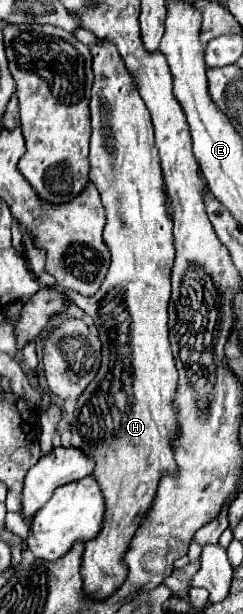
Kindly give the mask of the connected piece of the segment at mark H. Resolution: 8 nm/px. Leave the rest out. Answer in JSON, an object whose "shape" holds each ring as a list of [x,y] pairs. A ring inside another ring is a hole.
{"shape":[[[99,40],[99,44],[91,46],[91,54],[93,54],[93,72],[95,72],[95,84],[93,84],[93,90],[91,90],[91,126],[93,126],[93,134],[91,134],[91,154],[89,154],[89,162],[91,162],[91,184],[95,184],[95,188],[99,190],[99,196],[103,200],[103,206],[105,206],[105,212],[107,212],[107,224],[105,224],[105,230],[103,230],[103,242],[107,244],[109,252],[111,252],[111,264],[109,264],[109,270],[107,270],[107,276],[101,284],[101,288],[95,292],[95,296],[87,298],[87,296],[81,296],[77,294],[75,290],[65,290],[65,296],[67,300],[75,302],[83,312],[87,312],[99,326],[99,340],[103,344],[103,360],[101,360],[101,368],[95,376],[95,380],[85,388],[85,392],[79,396],[77,400],[77,408],[73,412],[73,418],[71,418],[71,432],[73,432],[73,438],[71,438],[71,446],[73,448],[79,448],[85,456],[91,456],[95,460],[95,468],[93,468],[93,476],[95,480],[99,482],[101,486],[101,492],[103,492],[103,498],[107,500],[107,506],[105,506],[105,520],[103,520],[103,528],[99,532],[99,536],[95,536],[95,540],[87,540],[85,544],[85,554],[83,554],[83,566],[81,566],[81,574],[83,574],[83,580],[85,580],[85,590],[89,596],[93,598],[107,598],[111,592],[115,592],[119,588],[119,584],[123,584],[123,578],[127,576],[127,568],[123,564],[123,554],[127,552],[127,546],[129,546],[129,540],[133,538],[135,530],[139,528],[139,522],[143,518],[143,514],[149,510],[153,498],[155,498],[155,492],[157,492],[157,484],[159,484],[159,478],[161,474],[167,470],[167,472],[175,472],[175,460],[173,460],[173,448],[171,448],[171,432],[175,432],[177,428],[177,422],[175,422],[175,406],[173,406],[173,400],[175,400],[175,388],[177,388],[177,368],[175,368],[175,360],[173,360],[173,354],[171,354],[171,346],[169,346],[169,330],[167,330],[167,302],[169,302],[169,294],[171,294],[171,284],[169,284],[169,276],[165,274],[167,272],[167,266],[173,262],[175,258],[175,246],[173,246],[173,224],[171,220],[167,218],[167,212],[165,212],[165,194],[163,194],[163,174],[161,174],[161,164],[159,164],[159,154],[157,154],[157,148],[155,148],[155,136],[153,136],[153,124],[151,124],[151,116],[137,92],[137,88],[133,86],[131,82],[131,76],[129,76],[129,70],[125,68],[125,62],[121,60],[117,48],[105,40]]]}

